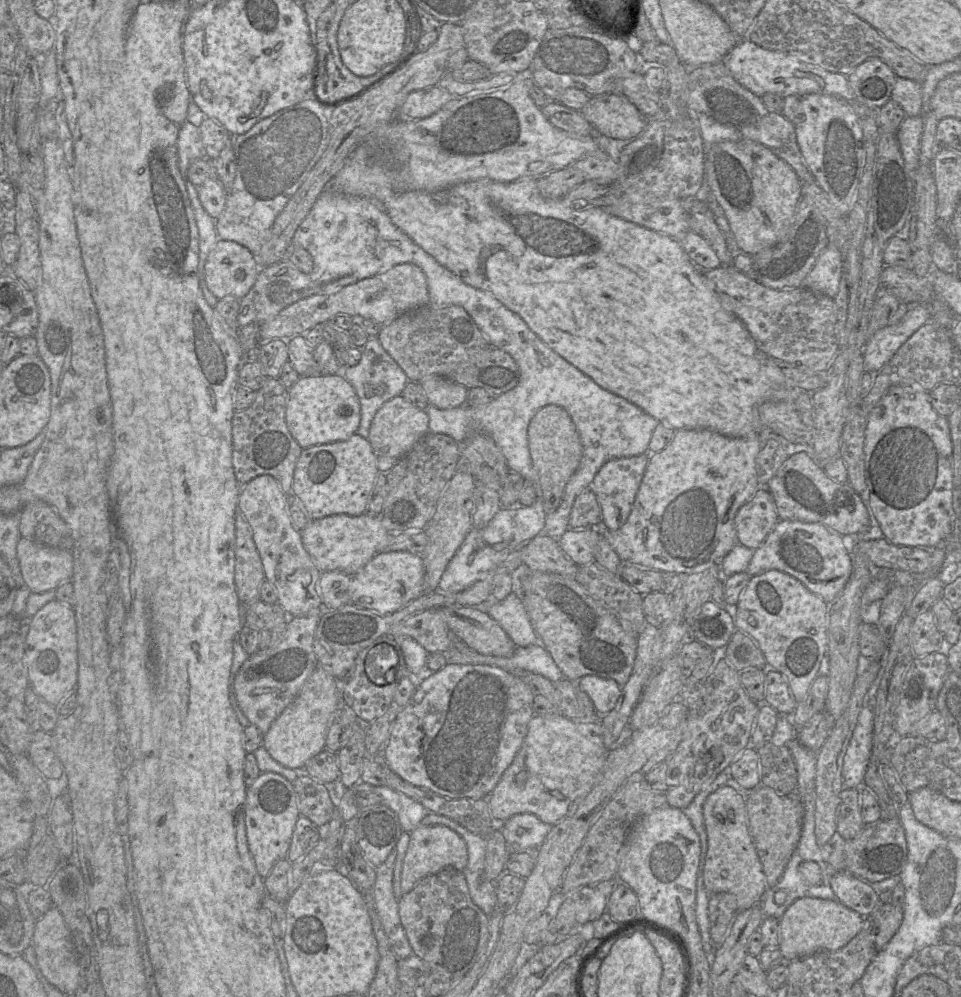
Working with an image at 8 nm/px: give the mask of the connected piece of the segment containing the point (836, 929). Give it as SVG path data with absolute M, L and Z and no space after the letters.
M804 897L794 901L779 919L779 946L786 963L819 951L836 951L848 944L862 929L862 917L838 900Z

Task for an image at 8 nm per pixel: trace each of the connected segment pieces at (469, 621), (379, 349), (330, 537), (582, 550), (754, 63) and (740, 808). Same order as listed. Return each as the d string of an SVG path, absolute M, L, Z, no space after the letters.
M459 604L446 605L442 608L445 621L456 637L470 649L483 654L499 657L510 657L517 646L509 638L502 627L486 612L485 606L463 606Z
M370 337L362 348L362 357L355 366L341 368L341 375L353 386L361 406L361 420L357 434L369 438L370 427L378 410L389 400L401 396L409 379L403 369L385 351L378 337Z
M368 512L359 516L337 514L310 520L301 531L303 545L320 572L341 571L349 576L360 571L381 551L387 544L389 535L381 517Z
M591 527L583 529L569 528L558 539L558 543L564 554L579 567L594 561Z
M747 39L740 40L723 61L732 77L760 98L766 93L777 94L782 98L790 95L825 94L848 102L855 101L847 76L829 72L783 52L764 49Z
M724 785L703 803L703 818L708 839L704 866L704 885L709 894L725 892L736 897L738 911L760 904L767 882L748 828L745 795Z

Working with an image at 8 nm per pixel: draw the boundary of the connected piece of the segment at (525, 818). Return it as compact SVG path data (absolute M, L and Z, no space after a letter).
M521 813L508 818L501 828L503 829L509 855L512 852L538 849L552 827L552 825L544 823L531 813Z

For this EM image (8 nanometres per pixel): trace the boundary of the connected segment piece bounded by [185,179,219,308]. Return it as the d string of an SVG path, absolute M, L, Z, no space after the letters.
M185 180L191 206L194 212L195 220L199 232L199 263L197 274L199 277L199 285L203 296L211 307L215 307L218 299L209 291L205 280L205 263L209 253L215 247L219 240L215 219L210 216L202 206L197 190L197 186L190 184L189 180Z

